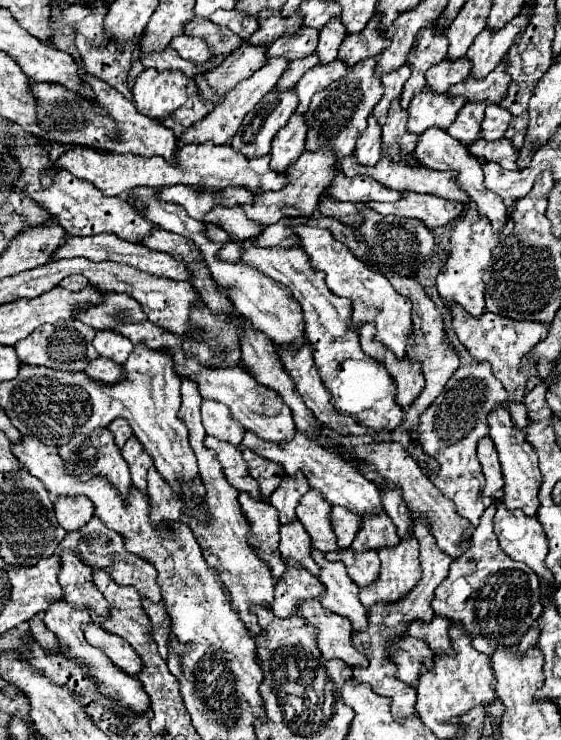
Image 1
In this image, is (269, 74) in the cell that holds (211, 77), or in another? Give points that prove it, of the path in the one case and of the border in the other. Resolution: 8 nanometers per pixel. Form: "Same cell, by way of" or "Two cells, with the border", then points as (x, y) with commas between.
Two cells, with the border (223, 96), (233, 90), (235, 86), (238, 86), (243, 80), (253, 76), (257, 70), (260, 70), (266, 64), (266, 61)

